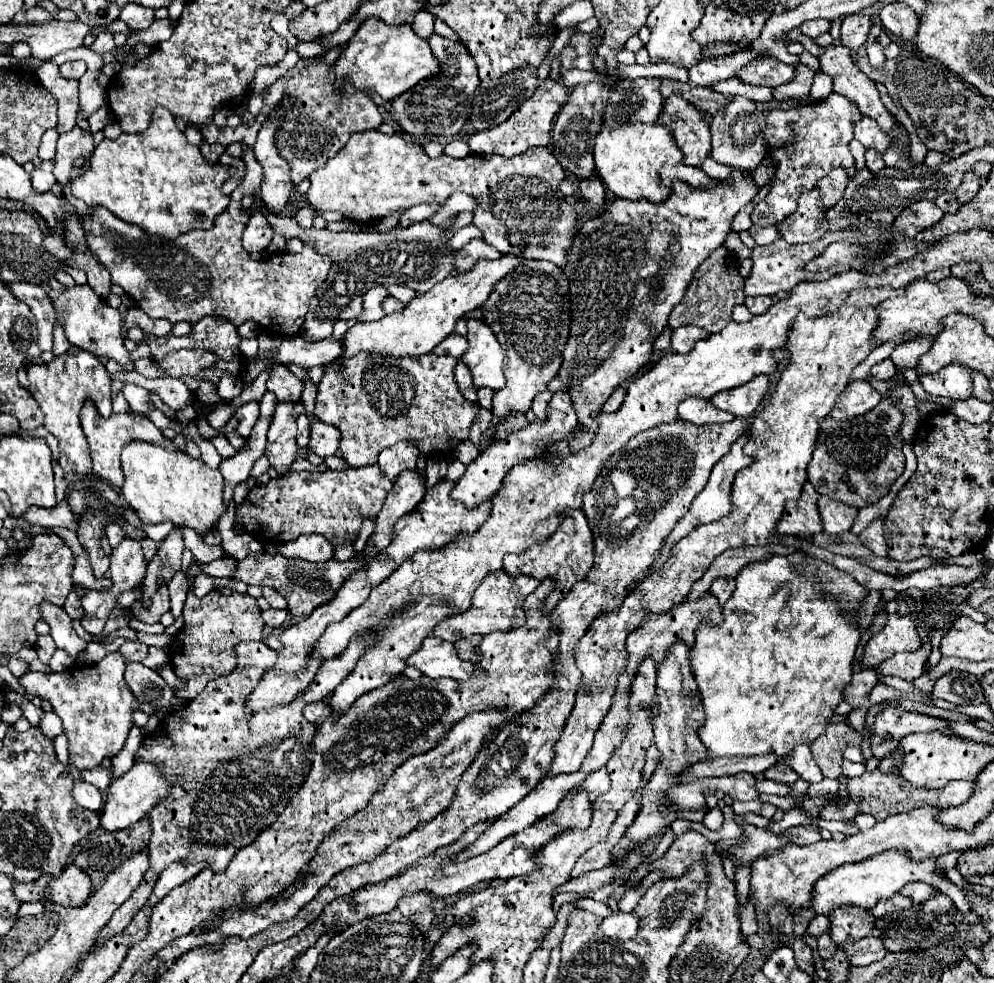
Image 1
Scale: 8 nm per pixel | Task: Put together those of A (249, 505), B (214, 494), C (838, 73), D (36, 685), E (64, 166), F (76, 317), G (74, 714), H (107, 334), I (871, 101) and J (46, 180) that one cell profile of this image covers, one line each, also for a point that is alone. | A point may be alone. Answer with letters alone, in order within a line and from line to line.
A
B
C I
D G
E
F H
J

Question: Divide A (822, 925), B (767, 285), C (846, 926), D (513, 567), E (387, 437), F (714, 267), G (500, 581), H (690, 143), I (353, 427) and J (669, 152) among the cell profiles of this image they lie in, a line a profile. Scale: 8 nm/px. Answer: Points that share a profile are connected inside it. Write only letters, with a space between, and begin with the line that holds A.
A
B
C
D
E I
F
G
H
J

